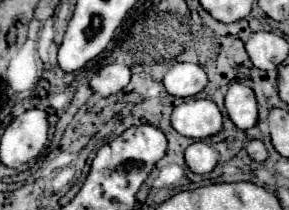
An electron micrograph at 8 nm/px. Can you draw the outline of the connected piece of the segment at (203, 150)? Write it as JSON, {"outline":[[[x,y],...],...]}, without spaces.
{"outline":[[[194,142],[186,148],[186,164],[192,172],[196,174],[206,174],[212,172],[214,166],[218,164],[218,152],[206,144],[206,142]]]}

